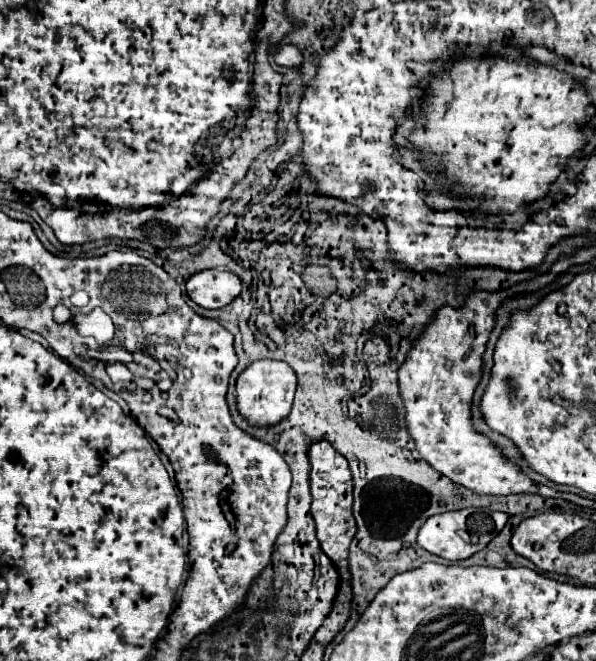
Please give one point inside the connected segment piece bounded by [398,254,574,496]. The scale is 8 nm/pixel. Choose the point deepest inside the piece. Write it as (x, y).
(437, 381)

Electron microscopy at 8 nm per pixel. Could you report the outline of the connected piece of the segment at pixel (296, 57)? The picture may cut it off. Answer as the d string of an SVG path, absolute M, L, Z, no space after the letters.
M284 46L278 54L276 54L276 62L280 64L280 66L300 66L300 62L302 62L302 54L298 52L298 48L296 46Z

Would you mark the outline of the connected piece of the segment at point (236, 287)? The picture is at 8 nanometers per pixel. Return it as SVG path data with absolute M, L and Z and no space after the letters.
M202 270L186 282L188 296L202 308L222 308L242 290L242 280L230 270Z

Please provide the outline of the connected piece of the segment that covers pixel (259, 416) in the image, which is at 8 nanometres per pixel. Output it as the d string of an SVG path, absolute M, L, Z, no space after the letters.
M270 358L256 360L250 366L246 366L236 380L238 410L252 424L270 426L286 418L292 408L294 392L296 392L296 374L286 362L280 360L270 360Z

